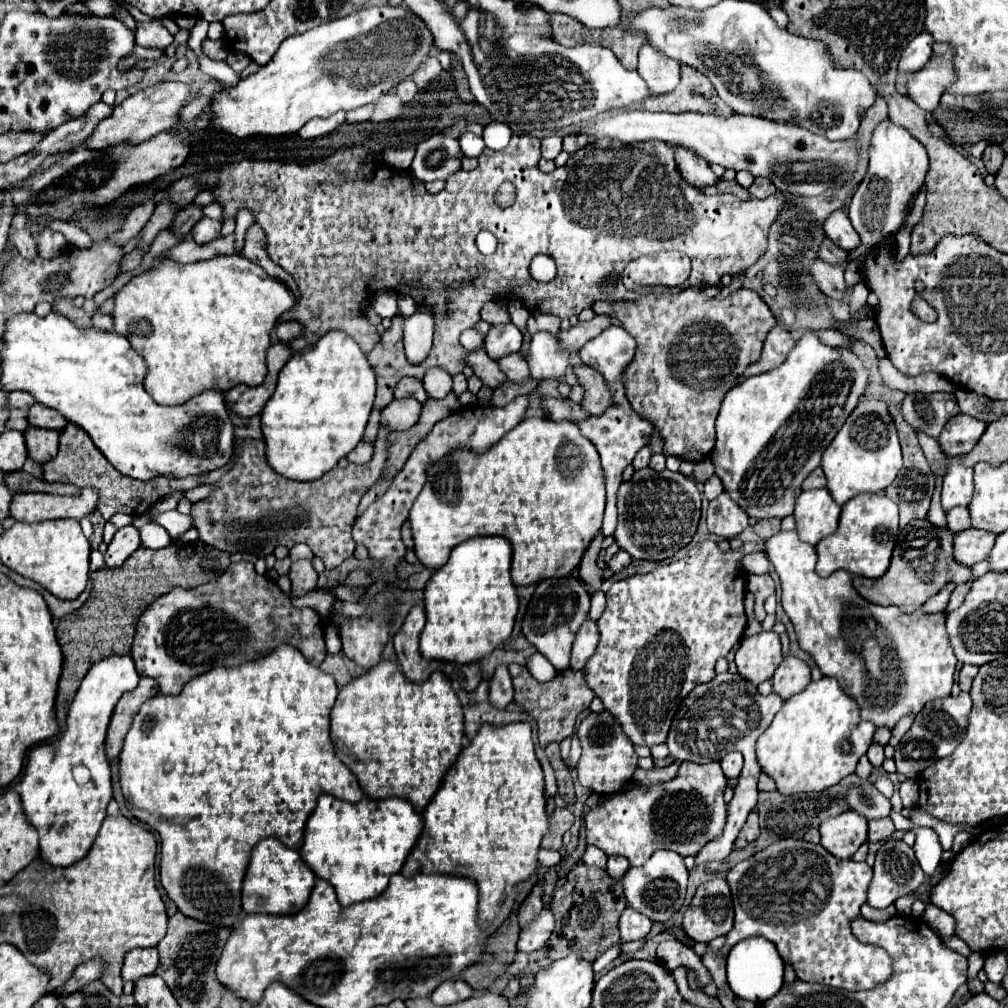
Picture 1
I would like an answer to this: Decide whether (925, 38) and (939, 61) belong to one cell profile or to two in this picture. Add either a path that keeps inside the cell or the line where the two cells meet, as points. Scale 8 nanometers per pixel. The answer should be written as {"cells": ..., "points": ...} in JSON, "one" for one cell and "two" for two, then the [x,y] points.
{"cells":"two","points":[[906,78],[909,78],[912,74],[918,72],[919,69],[922,69],[923,65],[926,65],[926,62],[930,60],[932,46],[935,42]]}

